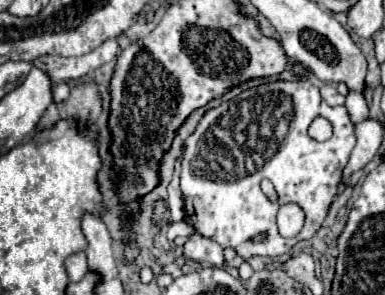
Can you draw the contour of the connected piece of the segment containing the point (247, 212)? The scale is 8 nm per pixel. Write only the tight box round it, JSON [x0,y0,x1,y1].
[181,80,355,258]

